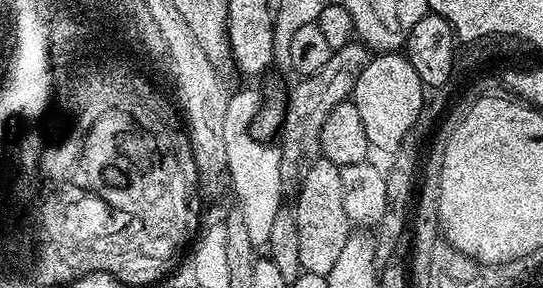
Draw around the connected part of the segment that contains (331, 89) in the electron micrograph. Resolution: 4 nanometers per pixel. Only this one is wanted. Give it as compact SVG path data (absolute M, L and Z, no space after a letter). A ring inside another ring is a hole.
M354 42L333 49L333 53L318 73L300 77L285 101L285 121L281 124L279 147L282 156L282 178L285 182L300 181L308 158L321 156L321 127L327 120L327 114L335 106L346 103L352 97L353 87L359 74L365 69L365 63L371 58L370 49L360 42Z

